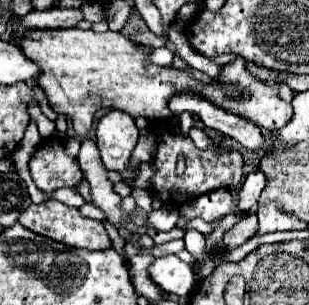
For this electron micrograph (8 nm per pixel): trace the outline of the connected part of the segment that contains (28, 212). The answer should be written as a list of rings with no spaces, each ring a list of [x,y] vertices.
[[[48,200],[46,204],[30,204],[24,210],[24,214],[20,214],[18,222],[36,234],[48,236],[56,242],[62,242],[62,244],[68,244],[74,248],[86,248],[86,250],[108,250],[108,248],[112,248],[112,242],[110,242],[110,236],[104,228],[104,222],[80,216],[78,208],[70,208],[58,200]]]

